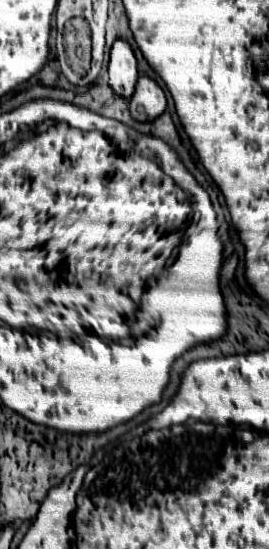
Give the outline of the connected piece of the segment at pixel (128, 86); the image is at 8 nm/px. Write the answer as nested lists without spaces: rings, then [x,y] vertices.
[[[116,40],[110,50],[110,86],[116,94],[130,98],[138,80],[138,64],[132,52],[132,46],[124,40]]]

